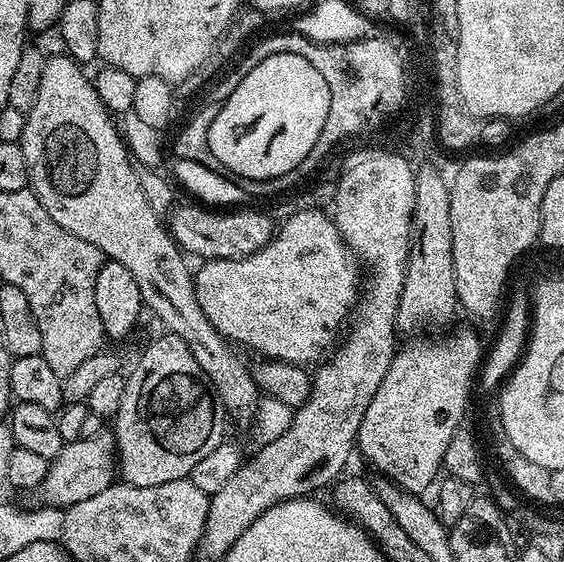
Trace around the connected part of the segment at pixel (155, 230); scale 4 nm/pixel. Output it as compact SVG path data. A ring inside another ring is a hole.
M60 55L48 56L45 71L41 75L41 89L37 91L37 103L27 114L25 131L21 142L25 151L25 163L29 171L29 185L39 204L51 218L53 223L65 227L77 239L85 239L85 243L93 243L104 258L129 267L133 279L137 279L137 287L143 296L144 306L155 312L155 317L178 339L191 350L195 360L195 368L200 374L208 377L214 396L218 397L220 406L231 412L231 417L239 421L252 412L253 406L260 398L261 390L255 383L255 374L234 353L232 342L222 337L209 323L205 311L201 311L201 303L197 303L195 294L195 278L192 270L187 270L184 254L175 243L166 228L159 226L161 217L154 213L146 202L145 194L138 182L138 172L133 164L131 153L124 144L124 138L118 124L113 122L112 114L101 103L92 78L83 74L84 66L72 57Z

